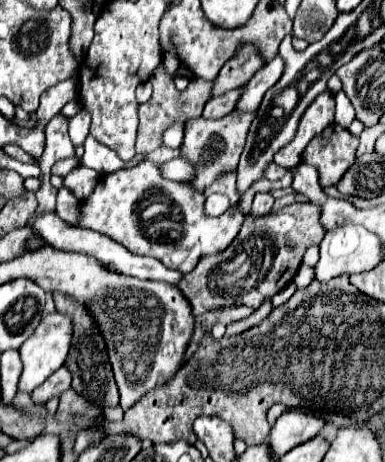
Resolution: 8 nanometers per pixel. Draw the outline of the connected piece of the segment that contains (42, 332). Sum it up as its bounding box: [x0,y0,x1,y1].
[19,313,73,393]

